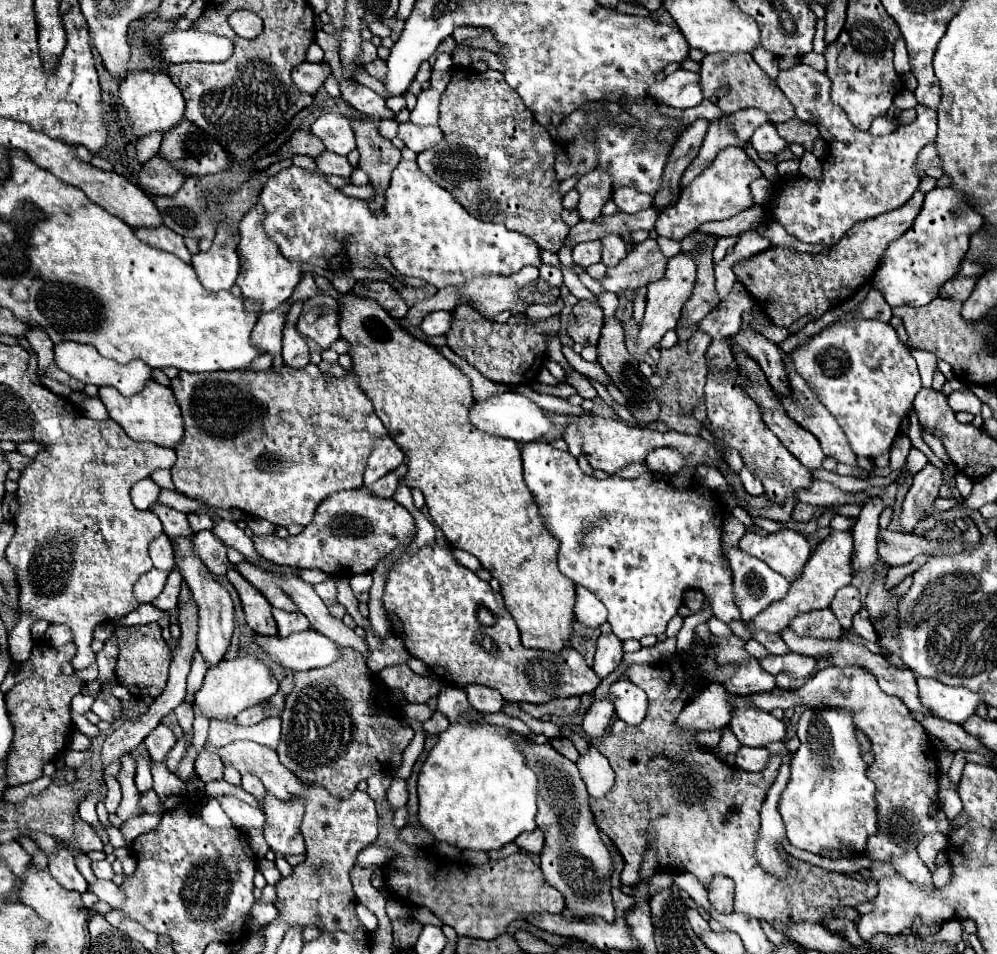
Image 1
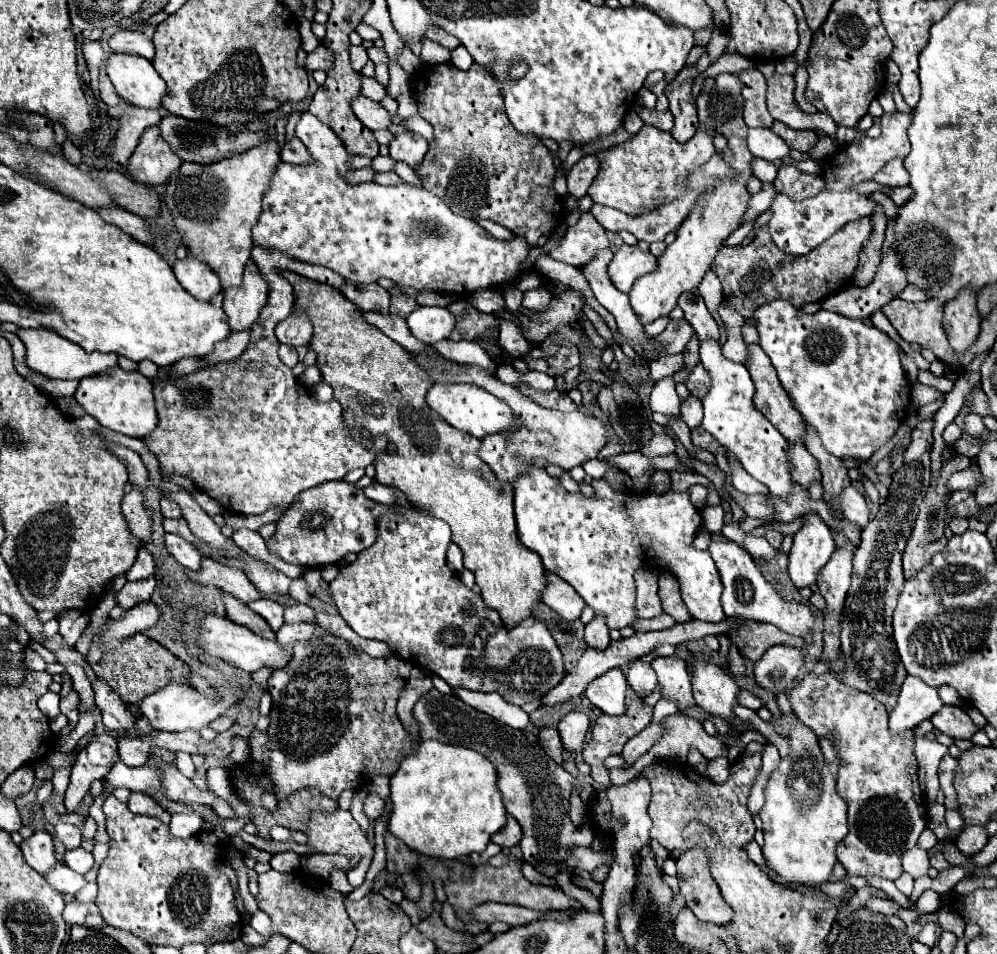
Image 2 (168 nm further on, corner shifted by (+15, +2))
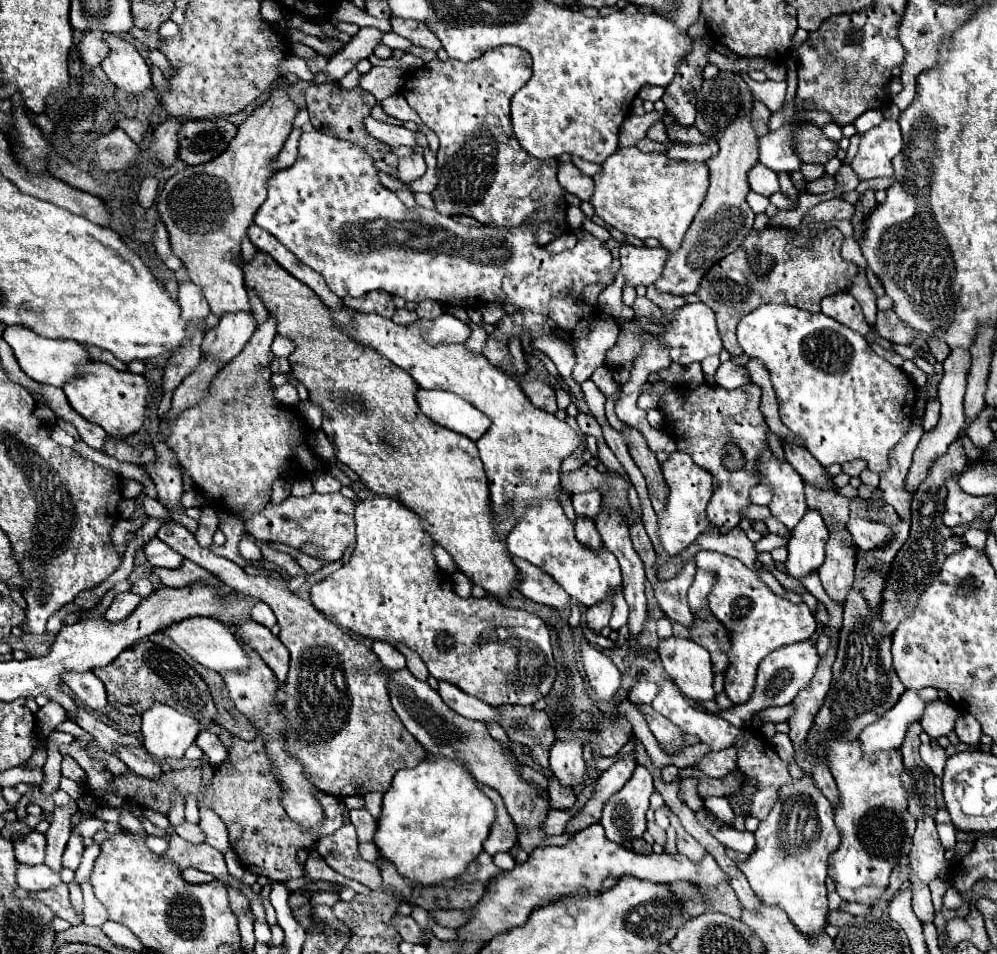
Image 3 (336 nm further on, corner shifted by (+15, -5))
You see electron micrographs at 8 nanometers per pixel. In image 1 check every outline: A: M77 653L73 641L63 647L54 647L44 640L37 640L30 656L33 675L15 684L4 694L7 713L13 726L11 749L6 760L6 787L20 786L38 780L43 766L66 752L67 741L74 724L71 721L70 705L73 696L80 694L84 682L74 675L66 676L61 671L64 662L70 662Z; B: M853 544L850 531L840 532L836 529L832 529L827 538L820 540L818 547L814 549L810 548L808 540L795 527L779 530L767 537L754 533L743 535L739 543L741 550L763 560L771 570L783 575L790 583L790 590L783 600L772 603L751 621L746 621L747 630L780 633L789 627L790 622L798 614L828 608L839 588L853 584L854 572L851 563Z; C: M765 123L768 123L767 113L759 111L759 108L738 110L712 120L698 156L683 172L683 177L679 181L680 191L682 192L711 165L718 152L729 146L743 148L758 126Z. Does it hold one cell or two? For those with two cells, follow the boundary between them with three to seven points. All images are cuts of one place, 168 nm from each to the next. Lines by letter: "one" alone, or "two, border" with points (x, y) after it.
A: one
B: two, border (812, 549), (802, 572), (795, 581), (790, 583)
C: two, border (723, 117), (722, 121), (740, 139), (746, 142)

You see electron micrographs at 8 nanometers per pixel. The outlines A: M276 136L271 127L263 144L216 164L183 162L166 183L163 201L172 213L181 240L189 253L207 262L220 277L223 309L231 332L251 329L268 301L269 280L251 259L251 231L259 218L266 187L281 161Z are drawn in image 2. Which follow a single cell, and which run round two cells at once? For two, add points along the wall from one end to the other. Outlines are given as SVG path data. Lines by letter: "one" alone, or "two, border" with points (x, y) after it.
A: two, border (251, 259), (245, 264), (240, 282), (237, 285), (226, 286), (223, 289)

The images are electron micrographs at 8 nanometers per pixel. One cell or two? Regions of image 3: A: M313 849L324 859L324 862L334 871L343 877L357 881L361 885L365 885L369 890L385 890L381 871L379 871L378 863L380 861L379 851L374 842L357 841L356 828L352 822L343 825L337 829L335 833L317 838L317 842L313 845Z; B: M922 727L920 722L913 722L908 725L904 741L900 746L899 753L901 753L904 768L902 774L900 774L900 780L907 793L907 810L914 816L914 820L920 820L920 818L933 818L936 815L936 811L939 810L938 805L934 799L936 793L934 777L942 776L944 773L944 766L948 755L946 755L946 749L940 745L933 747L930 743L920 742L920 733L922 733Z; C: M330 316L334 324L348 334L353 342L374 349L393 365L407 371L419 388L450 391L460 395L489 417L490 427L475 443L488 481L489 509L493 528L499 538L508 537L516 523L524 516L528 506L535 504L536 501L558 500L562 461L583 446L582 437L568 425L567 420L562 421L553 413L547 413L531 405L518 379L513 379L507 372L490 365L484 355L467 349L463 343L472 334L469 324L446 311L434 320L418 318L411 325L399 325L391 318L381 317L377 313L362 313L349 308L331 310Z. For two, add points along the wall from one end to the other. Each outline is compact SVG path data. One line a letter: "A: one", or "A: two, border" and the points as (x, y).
A: two, border (360, 843), (358, 845), (358, 853), (365, 860), (377, 864)
B: two, border (920, 743), (918, 747), (919, 757), (935, 775)
C: two, border (433, 320), (431, 328), (424, 335), (428, 342), (433, 344), (437, 342), (462, 344)

